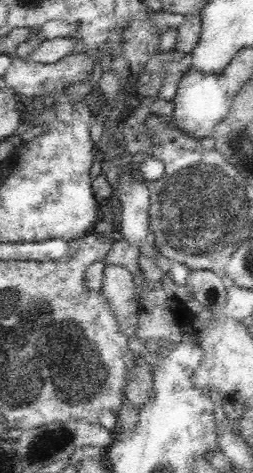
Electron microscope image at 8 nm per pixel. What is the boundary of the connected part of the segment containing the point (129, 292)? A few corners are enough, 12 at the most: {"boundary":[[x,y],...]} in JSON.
{"boundary":[[105,263],[101,293],[121,334],[134,338],[139,307],[133,274]]}

